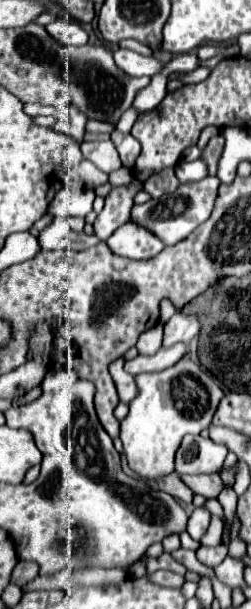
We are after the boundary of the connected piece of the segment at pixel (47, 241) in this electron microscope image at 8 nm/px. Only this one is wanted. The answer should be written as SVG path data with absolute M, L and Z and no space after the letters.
M53 218L53 222L41 230L37 240L39 240L41 252L61 250L61 248L85 250L85 248L95 246L99 242L95 236L87 236L83 232L73 232L65 218Z

